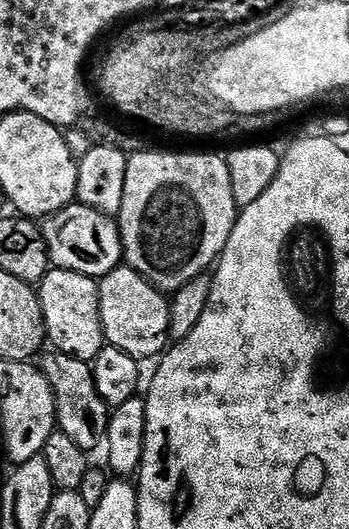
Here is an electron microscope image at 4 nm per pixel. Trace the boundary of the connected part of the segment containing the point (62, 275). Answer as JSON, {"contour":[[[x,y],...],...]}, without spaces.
{"contour":[[[49,269],[44,279],[38,284],[40,295],[40,308],[44,317],[44,333],[49,343],[53,342],[55,349],[62,354],[69,354],[78,360],[91,363],[98,356],[98,352],[104,347],[104,329],[100,319],[100,287],[97,279],[90,276],[82,276],[78,272],[69,270]]]}

